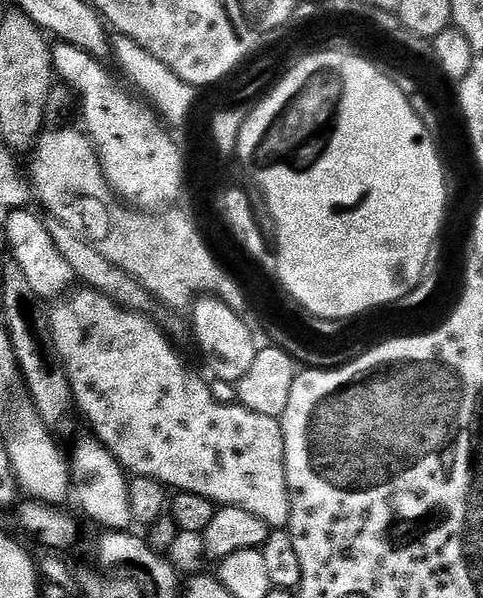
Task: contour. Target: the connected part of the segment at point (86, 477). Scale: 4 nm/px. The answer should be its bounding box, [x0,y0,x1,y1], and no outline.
[67,437,133,531]

